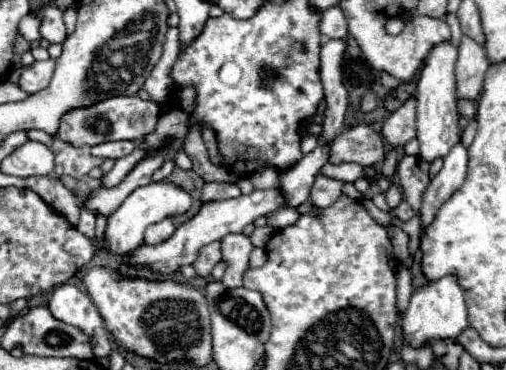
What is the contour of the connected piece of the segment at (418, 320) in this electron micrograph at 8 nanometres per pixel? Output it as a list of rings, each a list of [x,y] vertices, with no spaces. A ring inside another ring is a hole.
[[[446,276],[436,282],[428,282],[420,290],[416,290],[402,316],[402,338],[412,348],[420,348],[428,340],[458,338],[460,332],[464,332],[466,328],[468,328],[468,318],[466,318],[464,294],[454,276]]]

